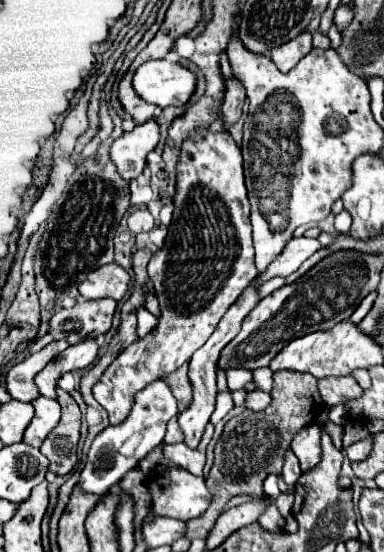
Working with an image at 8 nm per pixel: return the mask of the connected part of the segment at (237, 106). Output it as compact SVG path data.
M233 78L227 82L227 94L225 94L225 102L221 106L223 112L223 128L229 130L239 118L241 118L241 108L245 102L245 90L243 84Z

